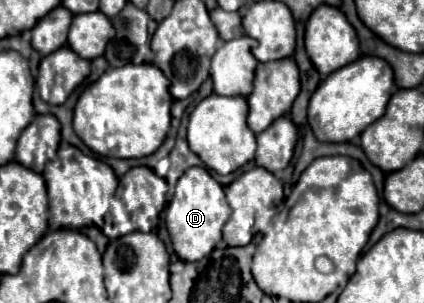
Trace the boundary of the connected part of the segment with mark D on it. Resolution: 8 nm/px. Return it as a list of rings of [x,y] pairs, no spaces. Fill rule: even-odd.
[[[201,166],[185,170],[185,174],[177,182],[175,196],[167,206],[165,218],[165,225],[171,234],[173,250],[177,252],[177,256],[181,260],[195,262],[211,254],[215,244],[221,240],[221,228],[229,216],[231,208],[227,204],[223,186]]]

